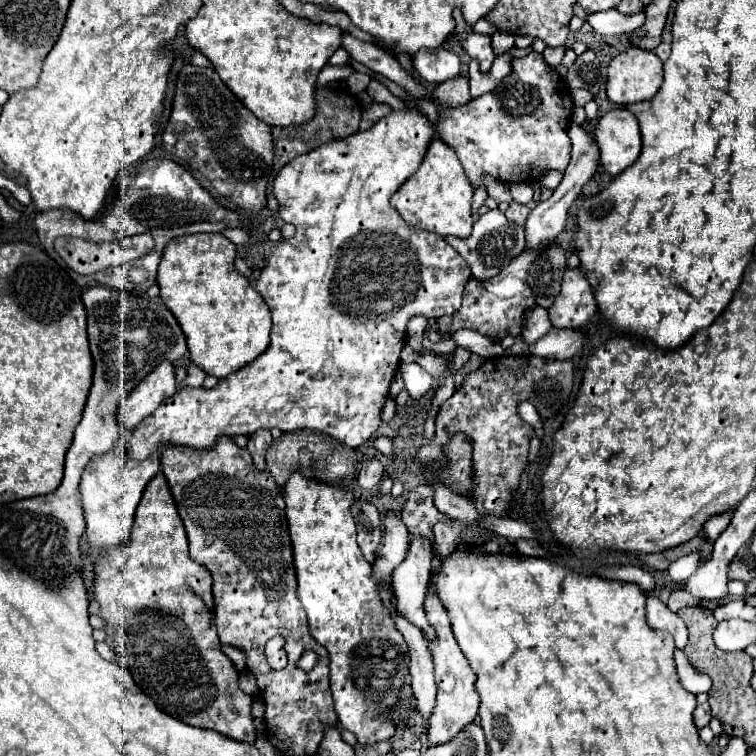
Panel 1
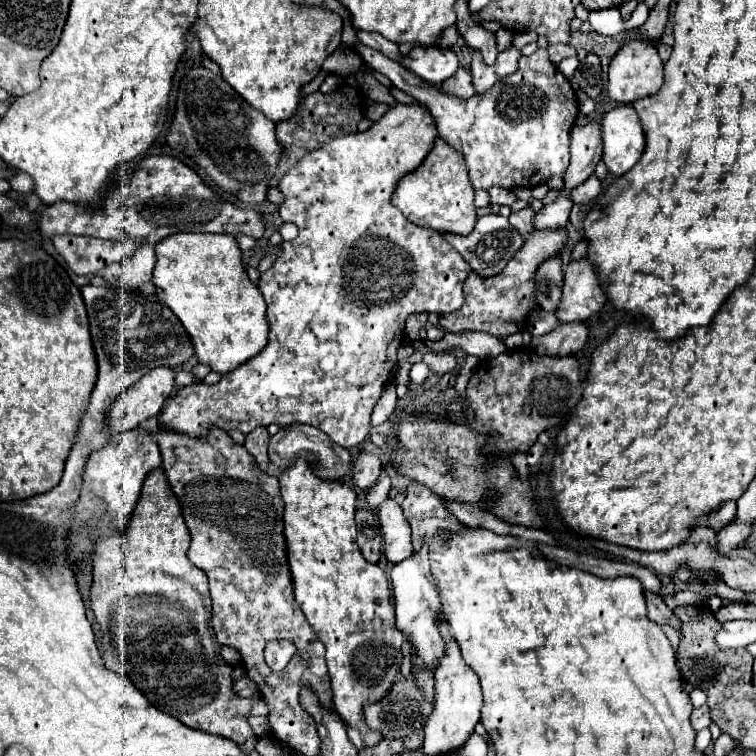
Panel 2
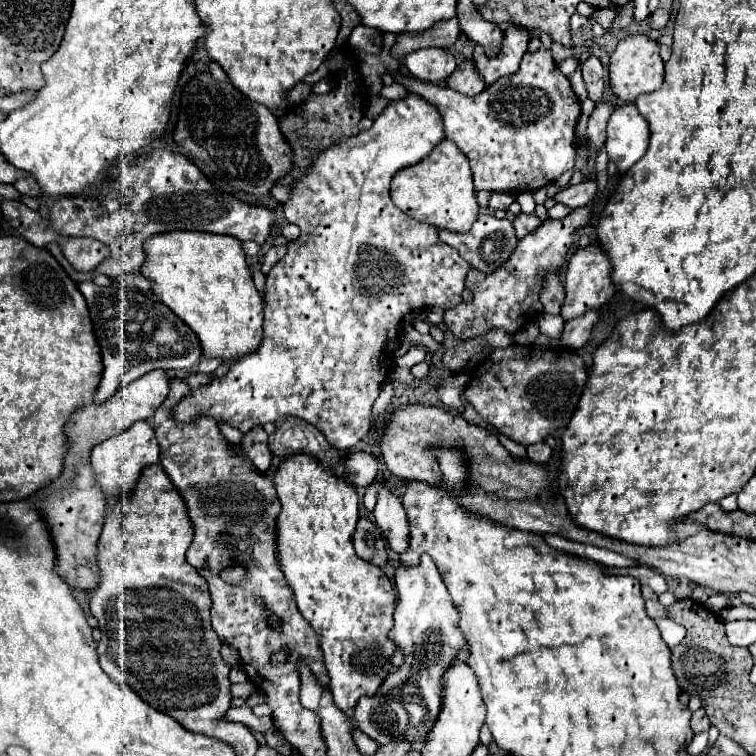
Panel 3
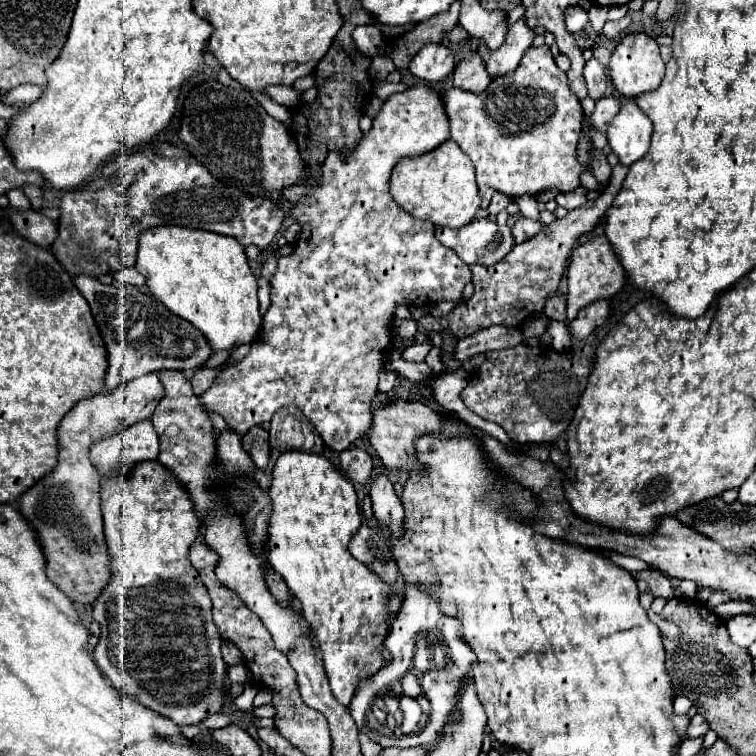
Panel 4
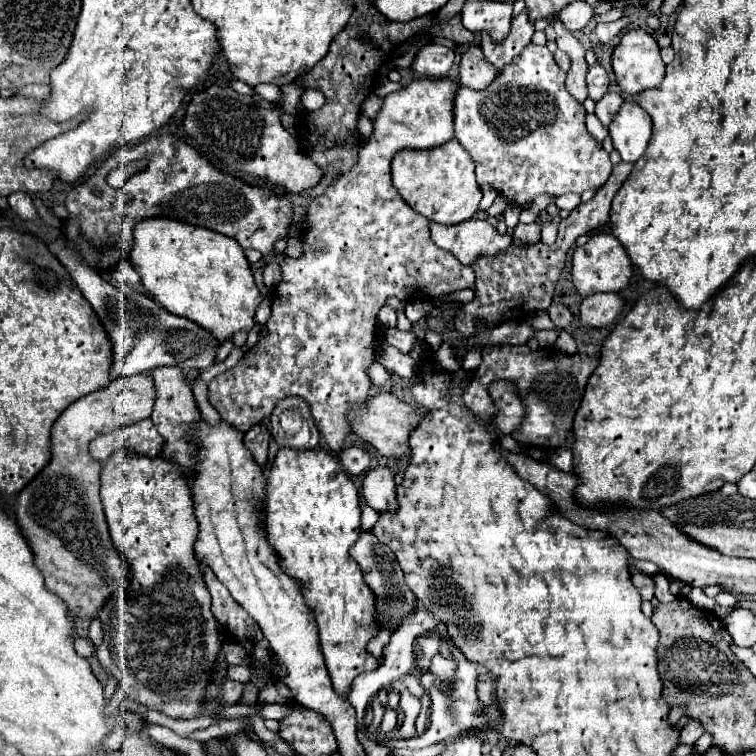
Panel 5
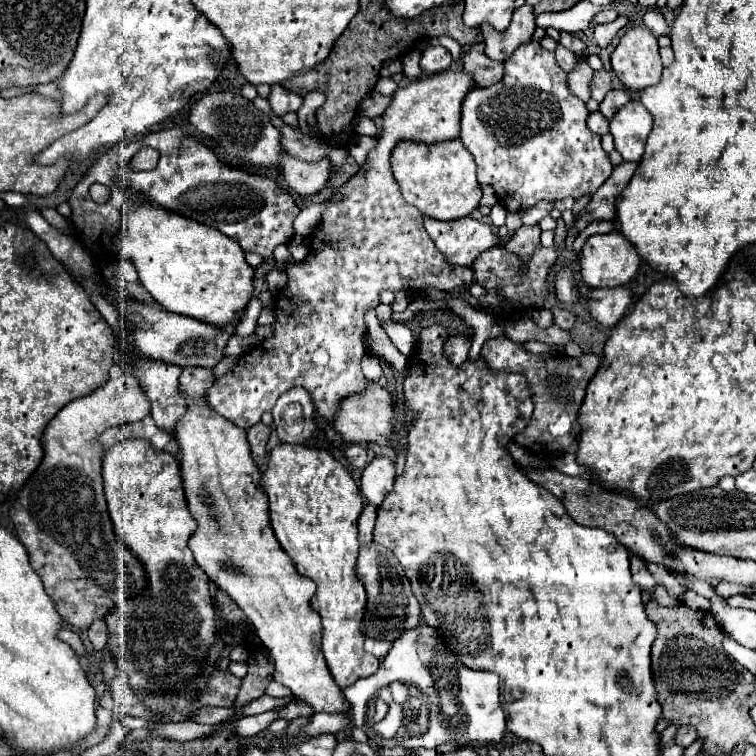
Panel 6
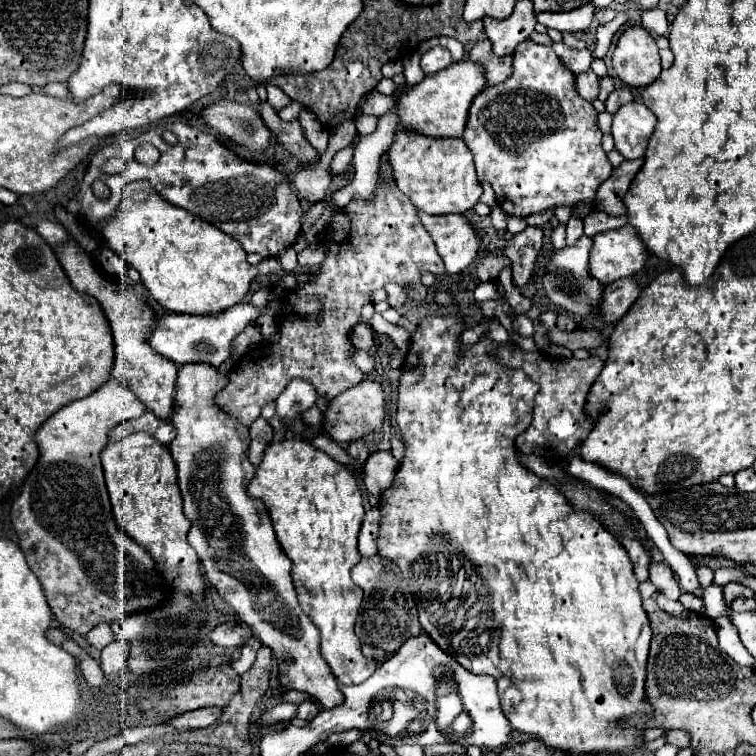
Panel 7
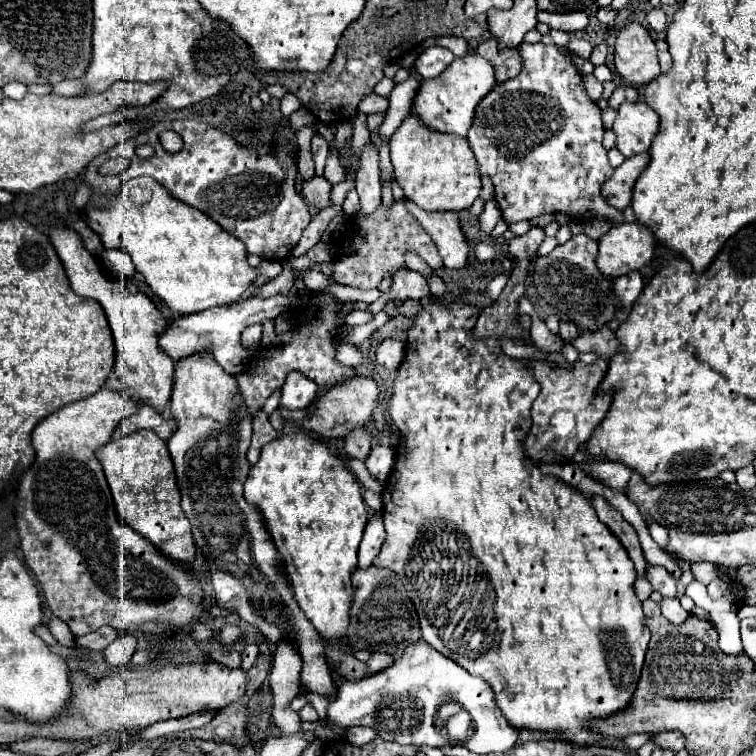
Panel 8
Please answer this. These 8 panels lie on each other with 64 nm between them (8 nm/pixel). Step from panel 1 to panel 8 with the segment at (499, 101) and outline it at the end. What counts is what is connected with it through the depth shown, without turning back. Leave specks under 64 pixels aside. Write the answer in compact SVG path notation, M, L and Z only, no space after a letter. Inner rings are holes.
M522 42L520 56L524 60L522 72L516 78L492 88L492 92L478 104L472 128L468 130L468 142L476 154L480 172L492 178L494 200L498 202L504 222L510 226L520 220L560 212L578 224L586 224L592 218L606 218L614 226L622 224L624 214L612 208L600 194L602 184L614 172L602 146L604 126L600 108L584 92L582 74L574 66L570 54L556 44Z

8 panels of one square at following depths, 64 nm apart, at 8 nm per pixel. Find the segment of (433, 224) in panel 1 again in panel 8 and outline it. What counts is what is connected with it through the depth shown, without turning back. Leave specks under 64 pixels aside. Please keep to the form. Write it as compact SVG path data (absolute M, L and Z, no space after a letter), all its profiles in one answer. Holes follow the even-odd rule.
M408 114L390 138L390 156L394 176L404 196L420 208L434 210L468 210L480 192L480 170L468 140L424 128L416 114Z

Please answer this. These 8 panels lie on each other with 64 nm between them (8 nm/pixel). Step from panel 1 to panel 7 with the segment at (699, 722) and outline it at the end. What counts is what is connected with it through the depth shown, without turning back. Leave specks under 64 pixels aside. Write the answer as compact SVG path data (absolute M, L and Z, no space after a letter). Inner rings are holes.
M668 730L664 736L666 736L666 742L674 744L676 748L690 746L690 734L684 732L684 730Z

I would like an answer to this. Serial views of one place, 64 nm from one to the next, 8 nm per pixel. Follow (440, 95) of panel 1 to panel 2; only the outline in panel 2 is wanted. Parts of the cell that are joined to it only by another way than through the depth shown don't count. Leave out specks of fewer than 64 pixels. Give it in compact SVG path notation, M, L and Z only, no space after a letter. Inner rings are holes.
M458 68L458 72L450 76L440 88L448 94L456 94L458 98L470 98L476 94L474 84L472 84L472 74L466 68Z

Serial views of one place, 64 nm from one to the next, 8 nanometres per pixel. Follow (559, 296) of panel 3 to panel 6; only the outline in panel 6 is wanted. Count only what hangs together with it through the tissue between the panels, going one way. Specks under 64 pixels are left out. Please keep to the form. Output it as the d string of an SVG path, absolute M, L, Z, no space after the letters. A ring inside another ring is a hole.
M552 310L554 312L554 324L562 330L570 330L576 322L576 316L570 314L568 310Z

